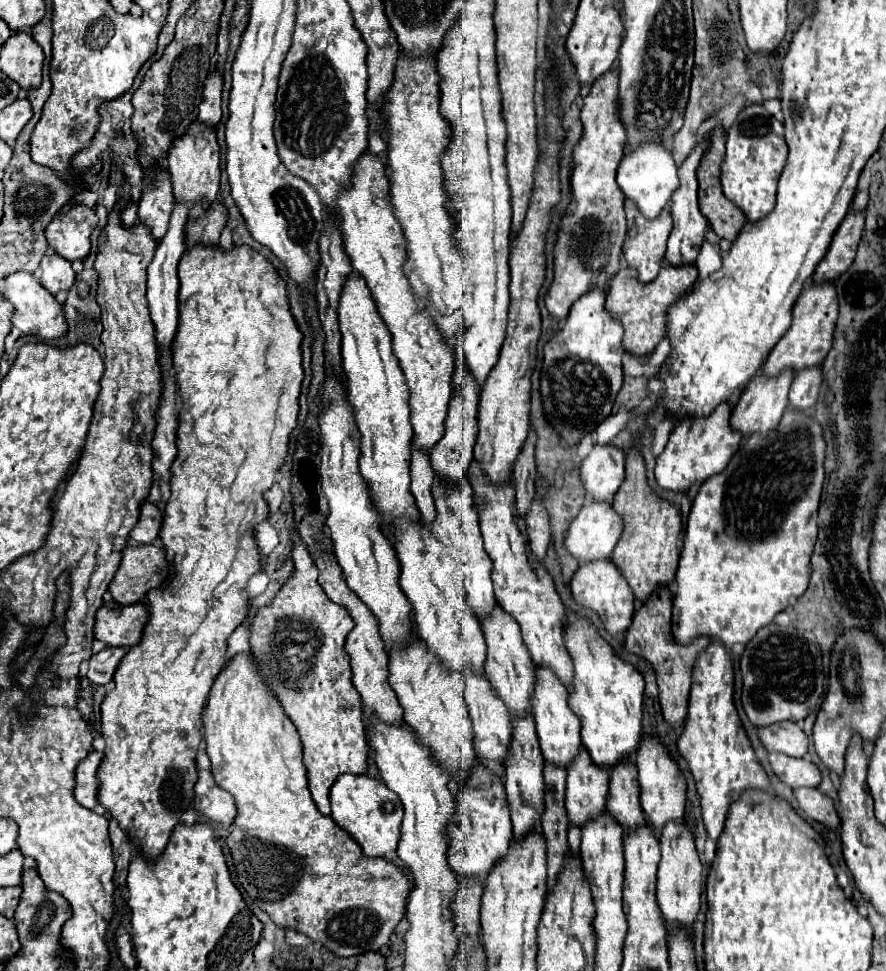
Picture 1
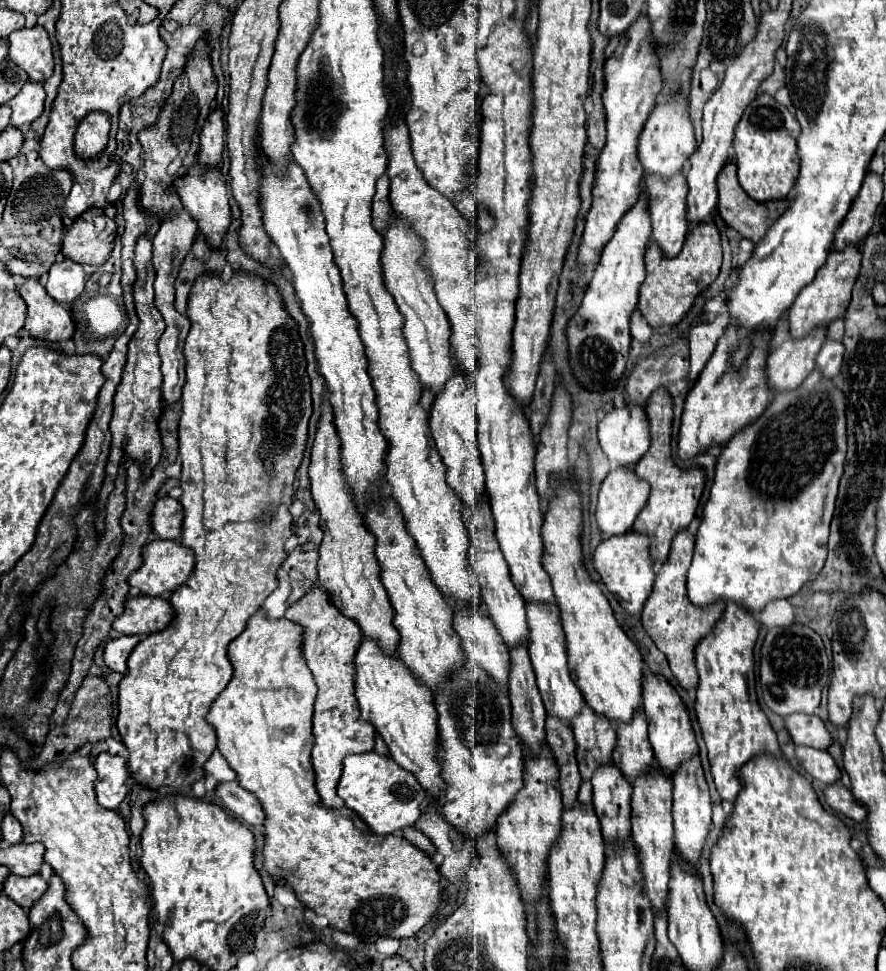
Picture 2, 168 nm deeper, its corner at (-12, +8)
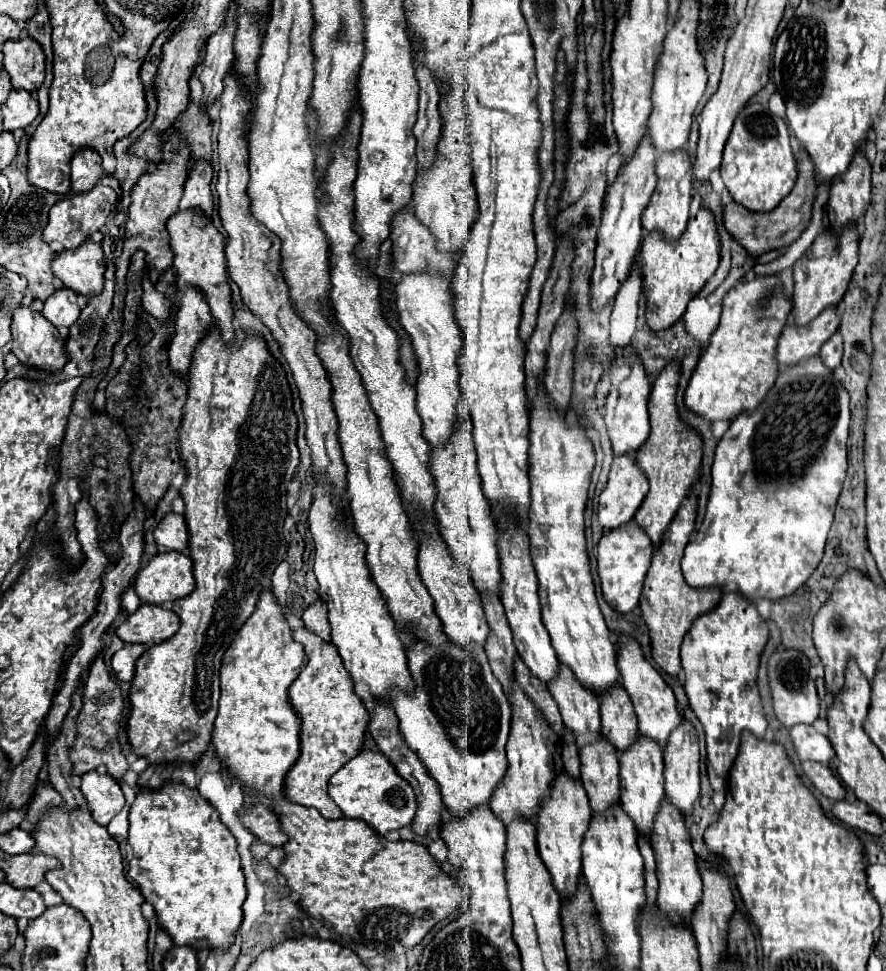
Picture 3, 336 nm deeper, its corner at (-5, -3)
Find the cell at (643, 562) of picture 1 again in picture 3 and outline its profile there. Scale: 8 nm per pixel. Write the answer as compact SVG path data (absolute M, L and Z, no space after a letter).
M673 362L665 366L665 370L657 376L651 396L649 396L649 420L651 420L651 434L647 442L637 450L635 462L643 470L649 480L649 492L635 514L635 522L649 534L651 542L659 546L669 522L673 522L681 502L689 496L693 486L701 474L701 438L693 430L689 430L677 414L675 408L675 392L679 382L679 364Z

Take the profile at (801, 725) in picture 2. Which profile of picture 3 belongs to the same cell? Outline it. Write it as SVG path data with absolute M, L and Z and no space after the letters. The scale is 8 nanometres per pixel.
M797 724L789 730L789 734L799 760L815 760L821 764L829 764L829 760L835 756L835 750L829 738L819 734L813 726Z

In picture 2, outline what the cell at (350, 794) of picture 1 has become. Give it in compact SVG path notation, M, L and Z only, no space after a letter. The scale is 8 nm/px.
M376 751L348 755L344 759L338 795L344 799L346 807L354 809L370 831L378 835L390 835L398 829L414 825L420 817L420 805L426 799L426 791L410 771L394 763L392 757L378 755Z

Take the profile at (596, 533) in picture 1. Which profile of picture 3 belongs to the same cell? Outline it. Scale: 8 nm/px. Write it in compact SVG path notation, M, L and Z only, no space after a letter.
M631 456L613 460L607 486L599 496L599 524L603 530L615 530L633 520L649 490L645 480Z

